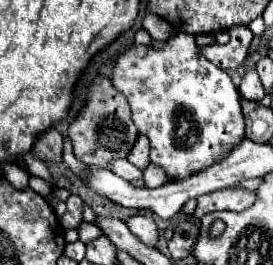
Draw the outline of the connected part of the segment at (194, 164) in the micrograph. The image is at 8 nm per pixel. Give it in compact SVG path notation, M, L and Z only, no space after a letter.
M177 33L175 37L167 39L163 47L133 45L117 57L111 83L127 97L133 123L139 127L139 133L147 135L151 141L151 163L157 163L165 169L167 181L187 179L211 163L217 163L241 141L245 133L241 95L237 87L233 85L227 71L215 67L211 61L199 55L195 35Z

